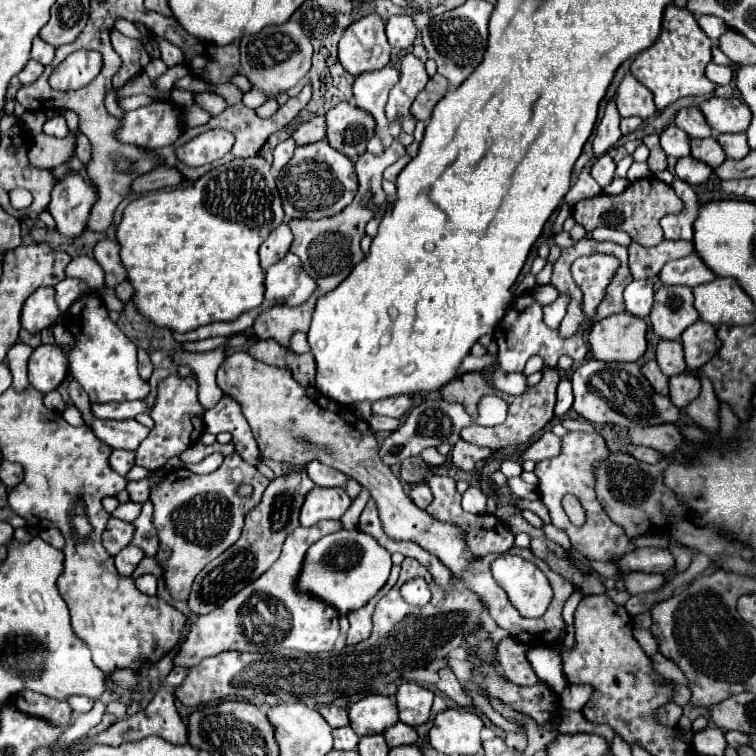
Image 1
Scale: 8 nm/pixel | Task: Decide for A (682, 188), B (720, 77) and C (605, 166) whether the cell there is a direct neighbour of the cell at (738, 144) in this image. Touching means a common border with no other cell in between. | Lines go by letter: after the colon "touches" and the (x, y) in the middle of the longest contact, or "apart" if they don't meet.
A: apart
B: apart
C: apart

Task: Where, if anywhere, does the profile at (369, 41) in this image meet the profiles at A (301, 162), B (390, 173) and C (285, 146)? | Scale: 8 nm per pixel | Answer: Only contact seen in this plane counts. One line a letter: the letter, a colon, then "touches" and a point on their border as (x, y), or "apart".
A: apart
B: apart
C: apart

